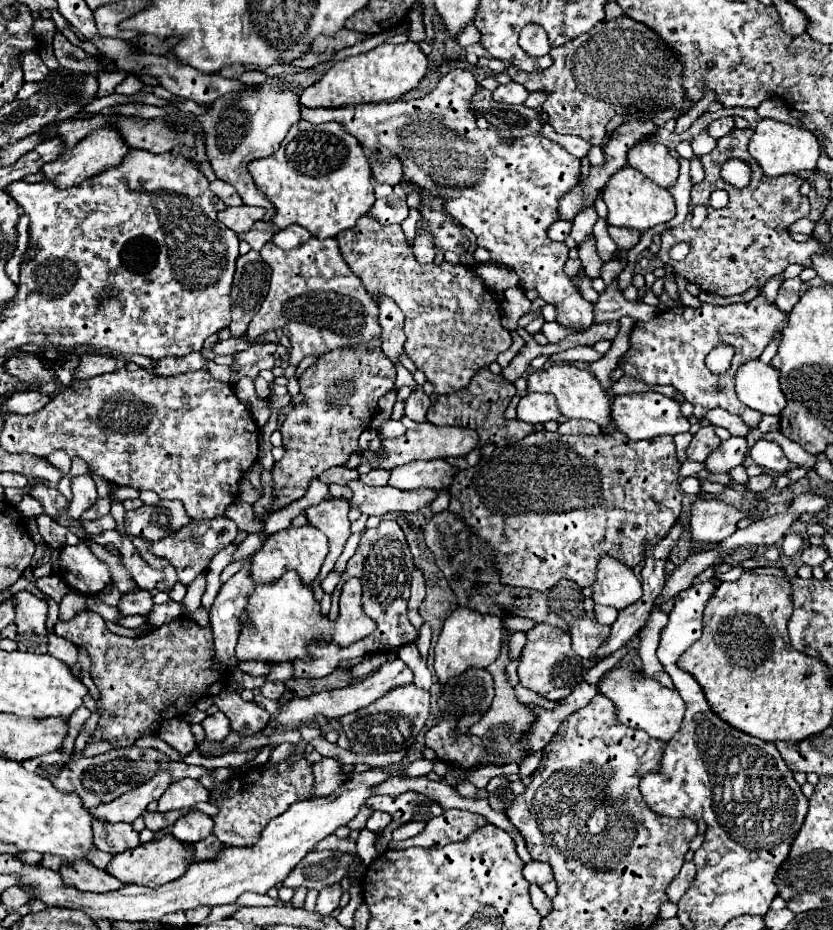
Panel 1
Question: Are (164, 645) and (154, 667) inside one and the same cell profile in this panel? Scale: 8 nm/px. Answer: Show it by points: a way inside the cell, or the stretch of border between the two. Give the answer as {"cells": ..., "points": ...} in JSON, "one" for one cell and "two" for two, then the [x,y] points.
{"cells":"one","points":[[164,652]]}

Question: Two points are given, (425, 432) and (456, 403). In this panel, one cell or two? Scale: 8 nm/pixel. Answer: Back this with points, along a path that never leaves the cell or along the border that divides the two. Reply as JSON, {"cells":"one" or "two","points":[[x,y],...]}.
{"cells":"two","points":[[426,420],[437,426],[459,425],[460,427],[471,427],[472,429],[475,429],[478,432],[478,435],[480,436],[480,444]]}

